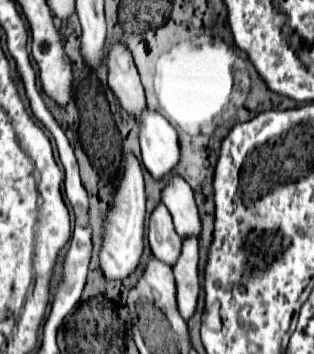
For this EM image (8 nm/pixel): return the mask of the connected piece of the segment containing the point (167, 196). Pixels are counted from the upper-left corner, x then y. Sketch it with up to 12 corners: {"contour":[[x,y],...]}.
{"contour":[[177,174],[161,200],[177,234],[199,236],[201,222],[191,186]]}

